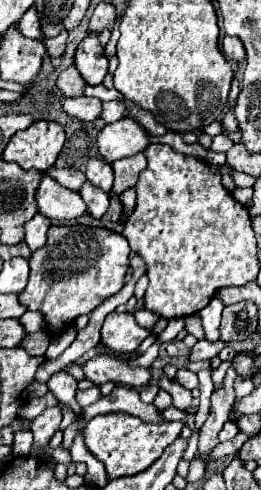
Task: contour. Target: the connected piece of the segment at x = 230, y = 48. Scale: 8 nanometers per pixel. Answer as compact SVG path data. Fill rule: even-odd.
M225 37L223 39L223 51L233 61L243 61L245 59L245 49L243 49L243 43L239 41L239 37Z

